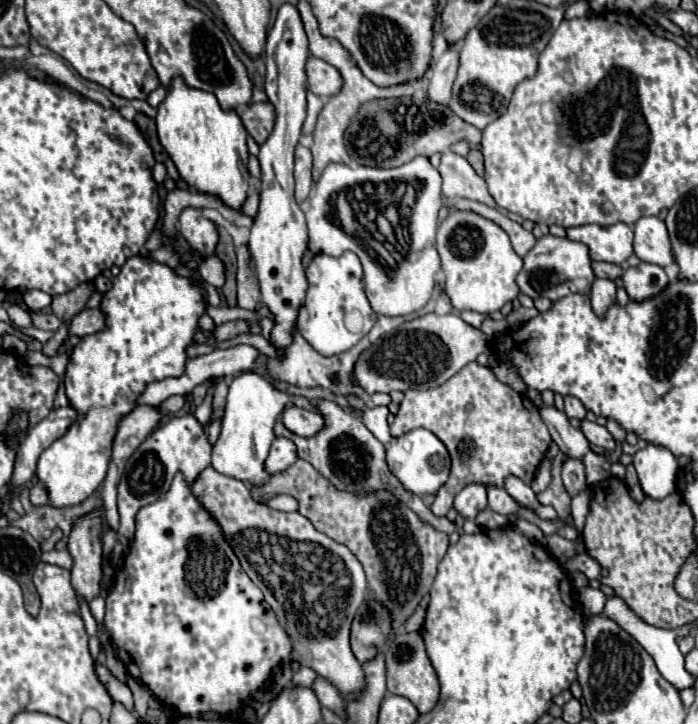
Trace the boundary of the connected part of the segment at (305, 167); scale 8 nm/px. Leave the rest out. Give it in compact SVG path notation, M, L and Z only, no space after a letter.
M298 145L296 147L296 161L294 161L294 179L296 179L296 199L302 203L312 187L312 153L310 149Z

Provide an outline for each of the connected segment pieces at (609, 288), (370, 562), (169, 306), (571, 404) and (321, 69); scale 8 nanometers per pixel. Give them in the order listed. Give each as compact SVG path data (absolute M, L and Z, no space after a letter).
M596 279L590 293L592 311L598 317L604 317L606 311L616 303L616 285L610 279Z
M298 459L294 467L288 467L286 471L273 476L268 483L251 488L252 498L256 501L270 499L278 493L288 493L296 497L300 503L300 513L320 533L346 545L358 557L358 561L364 565L372 597L392 611L396 631L414 613L422 595L426 595L432 589L436 567L446 555L446 549L450 545L448 535L424 523L390 491L386 489L376 489L370 493L340 491L324 475L318 477L318 471L304 459Z
M128 257L126 263L120 267L120 275L118 277L112 277L112 289L106 291L102 295L102 301L100 301L100 311L104 313L104 329L94 333L94 335L86 335L80 339L80 343L72 349L70 353L70 361L68 361L68 367L66 367L66 375L64 375L64 389L66 389L66 395L70 399L70 407L76 411L76 421L70 425L70 429L66 431L66 435L62 435L60 439L56 439L48 449L42 451L40 459L38 459L38 467L36 467L36 477L42 481L42 485L46 487L48 495L50 495L50 505L54 507L68 507L68 505L78 505L82 503L86 497L90 497L98 487L100 483L104 481L106 477L106 471L108 471L108 463L112 459L112 441L114 441L114 435L116 435L116 429L120 425L120 421L136 407L136 401L138 397L144 393L146 385L150 385L152 381L162 381L162 379L168 379L168 377L180 377L186 369L186 361L188 361L188 355L186 355L186 349L188 345L194 341L194 333L198 331L198 319L206 313L206 301L204 301L204 289L202 289L202 283L190 279L190 277L178 277L168 265L164 263L158 263L154 259L148 259L148 257Z
M566 395L564 397L564 411L566 411L566 415L572 419L572 417L576 417L576 419L584 419L586 417L586 407L582 405L582 401L580 399L576 399L576 397L572 397L572 395Z
M310 57L306 61L306 75L308 75L308 89L320 97L332 97L338 95L342 89L342 75L336 67L322 59Z

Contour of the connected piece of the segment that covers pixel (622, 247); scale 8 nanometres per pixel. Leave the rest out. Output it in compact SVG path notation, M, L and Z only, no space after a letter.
M614 223L608 227L600 225L580 225L566 231L568 239L580 241L590 247L590 257L594 261L622 263L632 255L632 227L626 223Z

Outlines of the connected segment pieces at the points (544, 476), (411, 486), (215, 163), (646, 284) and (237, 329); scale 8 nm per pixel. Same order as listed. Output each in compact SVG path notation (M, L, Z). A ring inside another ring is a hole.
M544 459L544 461L538 465L530 487L532 487L534 493L540 493L540 491L544 491L544 489L548 487L548 483L550 483L550 459Z
M414 429L402 437L394 437L386 447L386 459L390 471L402 481L402 485L416 495L434 495L446 483L450 475L450 453L446 445L428 429Z
M174 77L170 87L166 89L164 101L158 105L158 115L156 115L156 125L158 125L158 137L172 161L178 167L180 177L194 187L200 193L210 193L218 195L228 207L240 209L244 199L248 197L248 147L246 147L246 129L242 125L240 115L234 109L222 109L216 95L188 87L182 77Z
M640 263L638 267L630 267L628 271L624 271L622 281L632 301L646 301L650 297L656 297L670 283L664 269L652 263Z
M228 321L228 323L220 325L220 327L216 327L214 335L216 335L216 341L220 343L220 341L228 341L228 339L232 339L236 335L248 333L248 331L250 331L248 321Z

